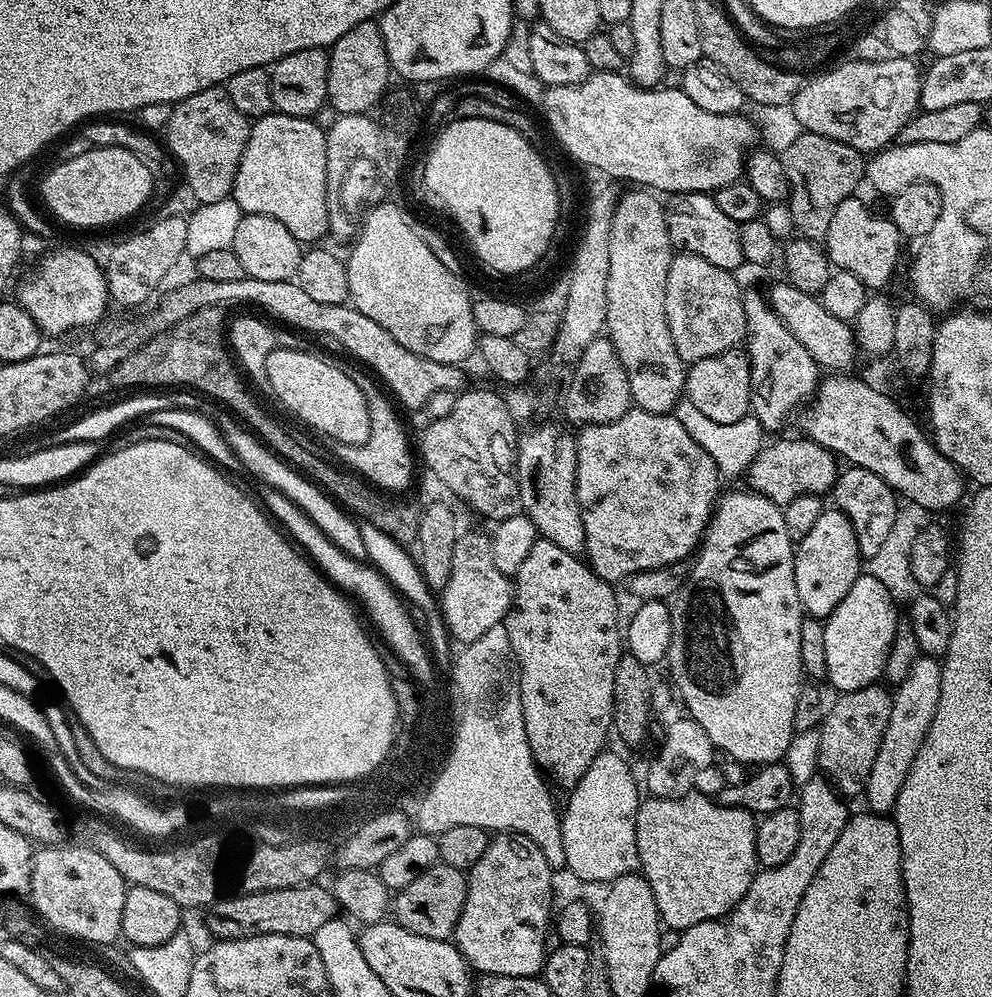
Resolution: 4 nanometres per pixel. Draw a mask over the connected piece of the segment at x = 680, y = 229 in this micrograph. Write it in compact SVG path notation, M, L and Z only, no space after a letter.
M677 192L667 197L664 213L668 233L677 249L698 254L698 258L706 258L706 262L714 262L714 266L722 266L722 270L731 273L744 264L742 246L738 243L740 226L718 207L715 195L706 192Z

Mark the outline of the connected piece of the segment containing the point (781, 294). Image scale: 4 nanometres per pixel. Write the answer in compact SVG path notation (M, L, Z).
M781 282L772 289L767 289L766 295L768 305L774 310L774 314L782 320L786 330L790 330L790 334L794 334L794 338L798 338L798 342L806 346L810 358L814 358L814 362L820 365L821 369L851 369L848 367L855 362L856 356L858 357L858 349L856 333L849 321L834 318L834 314L830 314L830 310L821 306L819 299L813 293L798 290L798 286L787 282Z

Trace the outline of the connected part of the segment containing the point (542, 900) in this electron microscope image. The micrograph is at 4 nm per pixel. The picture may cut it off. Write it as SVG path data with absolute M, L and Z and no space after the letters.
M501 832L489 839L486 854L482 854L467 873L466 902L454 933L455 946L464 955L469 968L485 976L541 975L546 955L545 940L554 916L552 876L554 870L546 862L546 854L534 846L529 836L520 832Z

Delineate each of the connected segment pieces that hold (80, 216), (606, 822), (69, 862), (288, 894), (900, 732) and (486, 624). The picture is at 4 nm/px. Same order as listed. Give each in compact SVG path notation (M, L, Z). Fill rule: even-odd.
M93 148L70 161L59 161L57 168L52 168L40 184L44 195L43 207L53 212L64 224L73 224L76 228L100 228L103 224L116 224L127 216L132 216L152 196L154 173L144 165L130 150L125 148Z
M605 750L590 762L586 774L578 778L576 785L567 793L568 805L563 805L560 818L562 846L566 846L566 868L588 884L607 886L620 876L633 875L640 867L638 838L636 837L636 811L642 799L642 788L636 785L632 768L616 752Z
M66 843L41 847L32 857L30 904L35 915L49 929L57 928L88 944L119 941L122 936L123 902L128 892L122 874L118 874L118 870L114 870L114 866L110 866L110 862L106 862L104 855L95 848Z
M313 882L300 884L297 888L279 888L265 892L241 891L240 896L217 899L210 908L212 913L208 916L208 928L216 940L241 940L266 934L311 938L318 926L337 919L341 911L331 887L324 885L323 888L322 885L323 883Z
M921 655L910 666L910 674L902 683L895 685L892 692L892 709L890 722L886 722L886 734L882 734L882 746L878 746L878 758L874 758L874 766L870 766L870 778L862 793L868 799L867 807L877 814L888 814L898 802L898 794L902 790L902 782L906 782L906 774L910 774L910 766L914 766L914 758L918 758L918 750L922 750L922 742L926 742L926 730L930 730L930 722L934 722L934 710L938 710L938 698L942 694L941 661L934 656Z
M461 531L454 542L450 582L438 592L438 612L444 617L451 639L466 645L474 638L482 638L493 626L505 623L512 608L513 591L513 581L494 566L491 535Z

